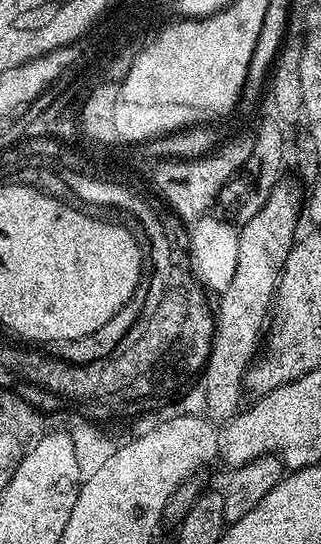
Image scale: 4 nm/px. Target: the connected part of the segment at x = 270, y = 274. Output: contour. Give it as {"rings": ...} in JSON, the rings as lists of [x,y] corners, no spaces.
{"rings":[[[278,180],[268,198],[260,204],[260,211],[239,231],[235,275],[218,298],[212,349],[203,372],[207,405],[205,417],[216,424],[233,419],[241,409],[239,403],[245,374],[258,352],[259,333],[264,330],[286,257],[297,239],[295,231],[299,213],[303,211],[303,191],[301,195],[302,186],[294,181]]]}

